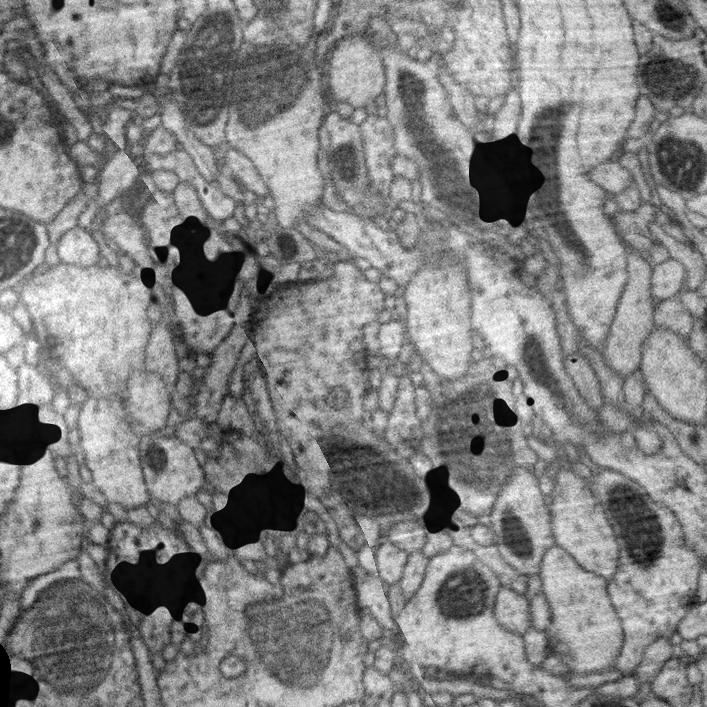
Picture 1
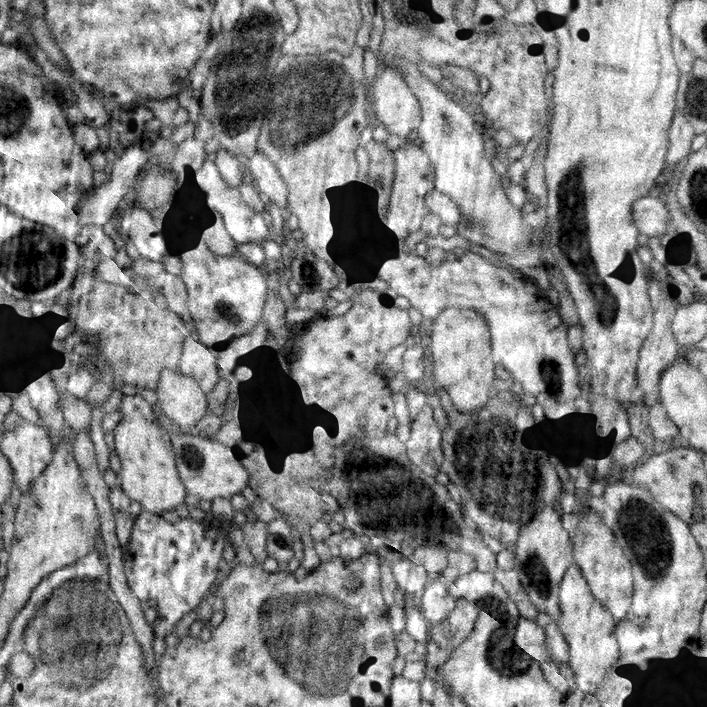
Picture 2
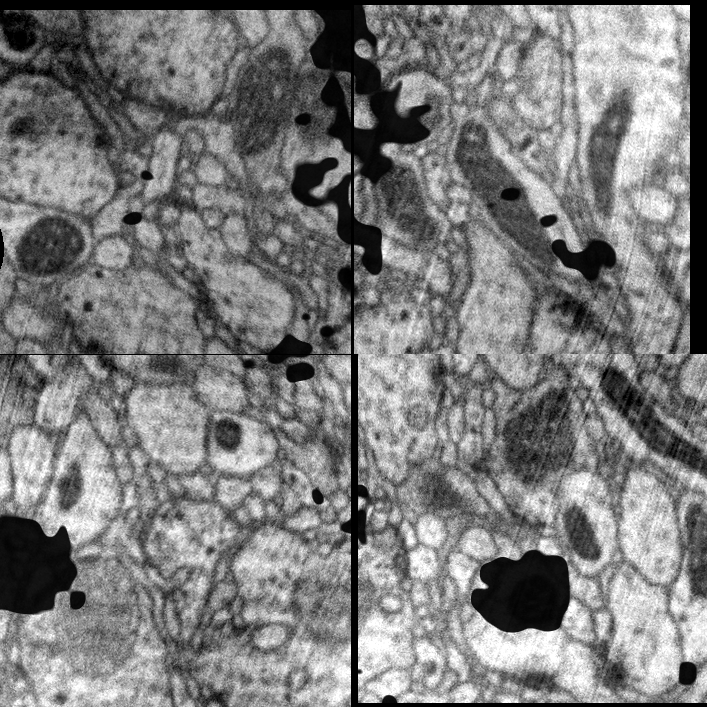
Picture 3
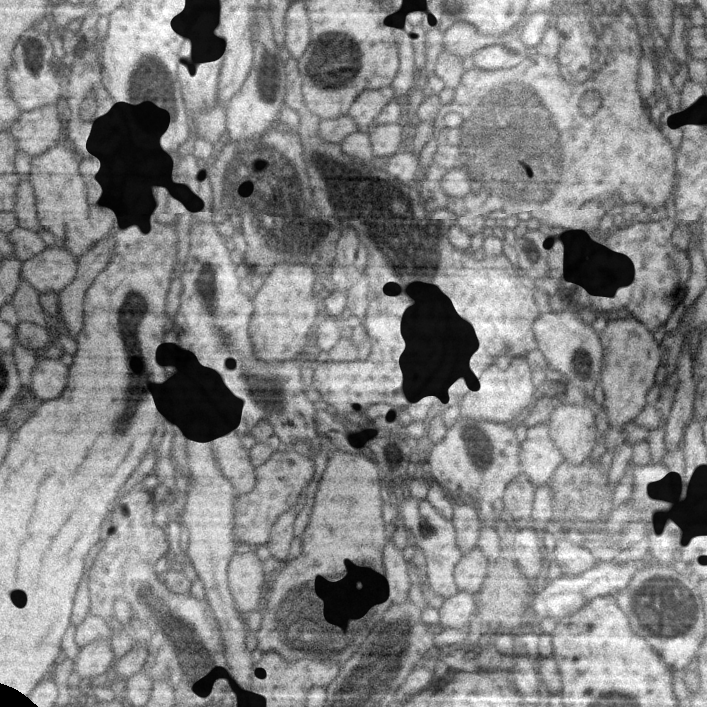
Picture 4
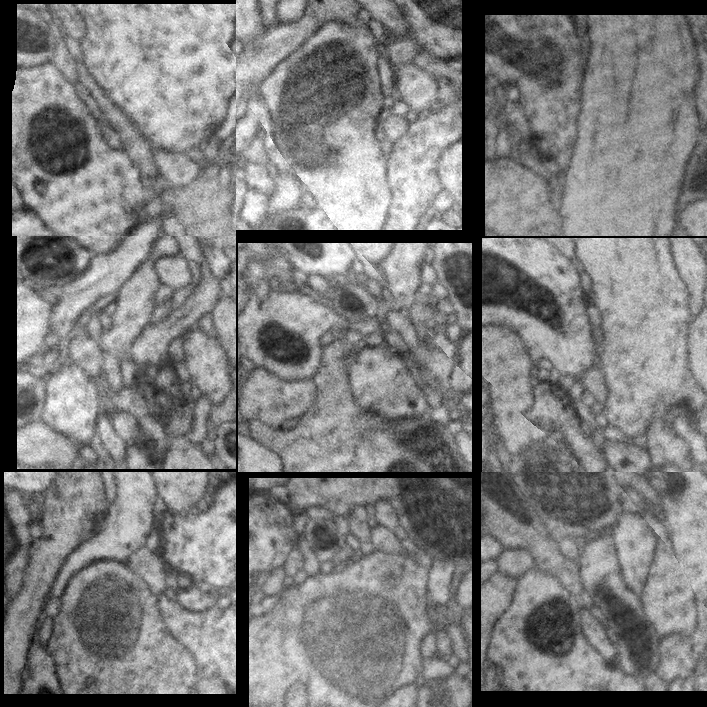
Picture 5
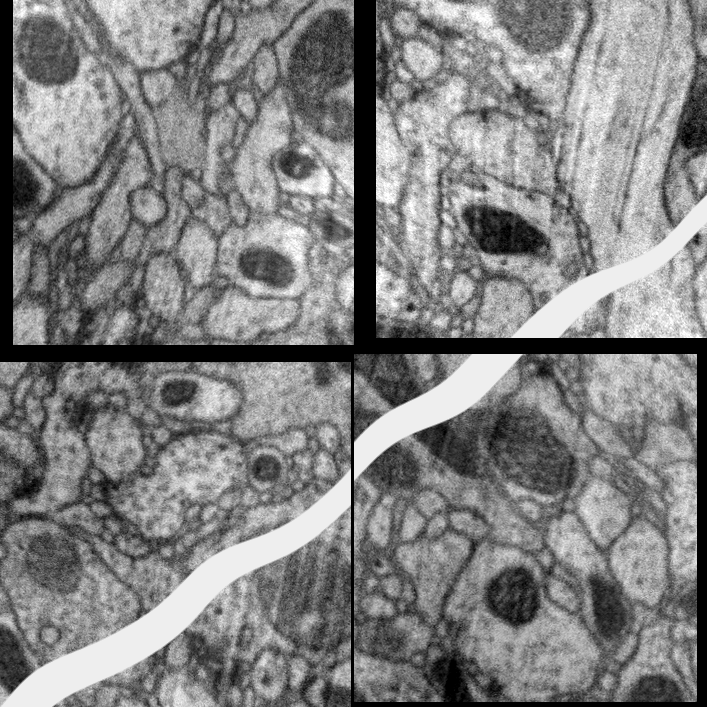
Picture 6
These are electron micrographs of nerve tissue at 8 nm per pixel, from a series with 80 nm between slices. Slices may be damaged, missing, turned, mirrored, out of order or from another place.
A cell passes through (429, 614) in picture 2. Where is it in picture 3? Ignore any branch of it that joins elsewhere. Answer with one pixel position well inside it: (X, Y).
(461, 567)

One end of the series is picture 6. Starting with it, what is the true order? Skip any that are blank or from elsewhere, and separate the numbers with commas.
6, 5, 4, 2, 1, 3

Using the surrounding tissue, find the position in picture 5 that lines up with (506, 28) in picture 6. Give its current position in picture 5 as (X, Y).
(523, 74)

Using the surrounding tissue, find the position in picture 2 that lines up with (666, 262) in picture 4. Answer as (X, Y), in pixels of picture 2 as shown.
(152, 582)

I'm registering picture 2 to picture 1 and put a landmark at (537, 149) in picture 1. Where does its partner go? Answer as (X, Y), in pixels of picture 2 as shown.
(569, 186)

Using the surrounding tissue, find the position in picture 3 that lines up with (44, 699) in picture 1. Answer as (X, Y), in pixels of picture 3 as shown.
(66, 679)

